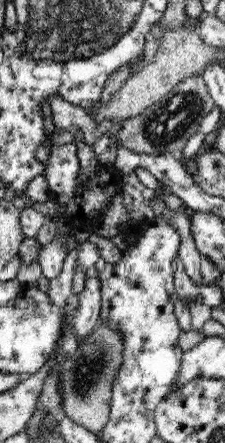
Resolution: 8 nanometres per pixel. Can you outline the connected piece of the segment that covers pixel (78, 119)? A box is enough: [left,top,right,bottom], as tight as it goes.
[50,94,98,147]

